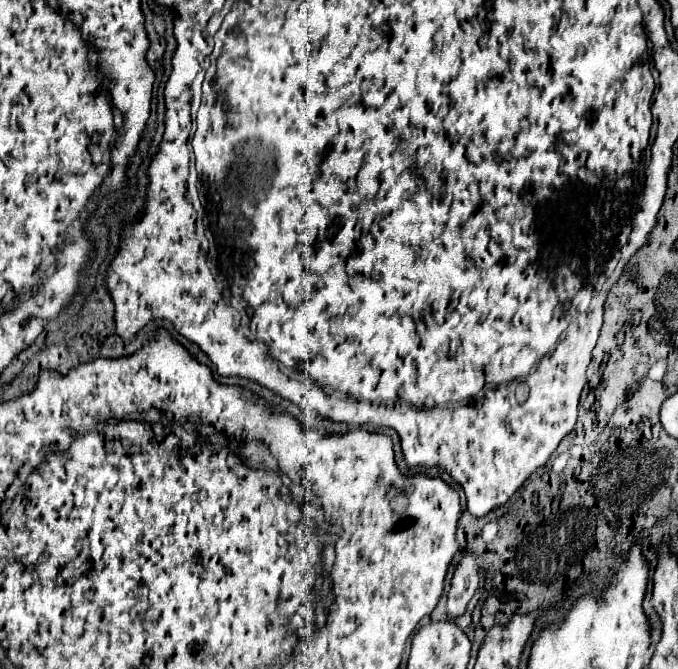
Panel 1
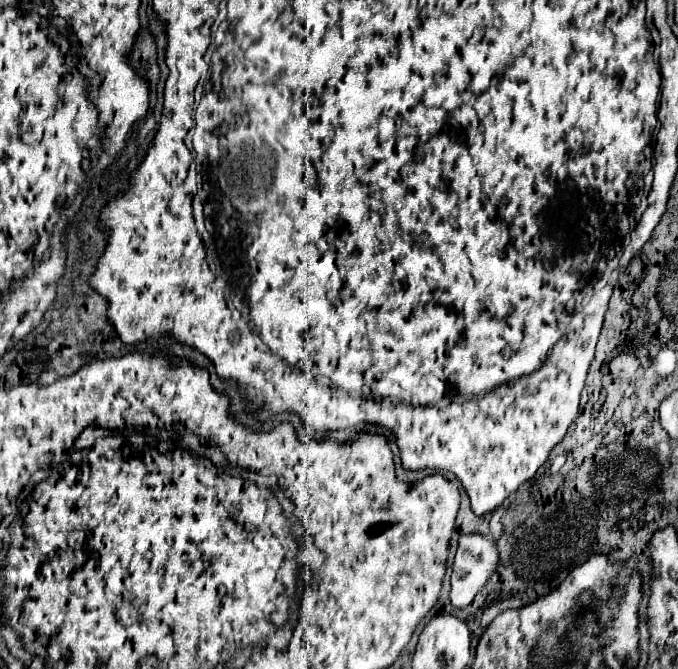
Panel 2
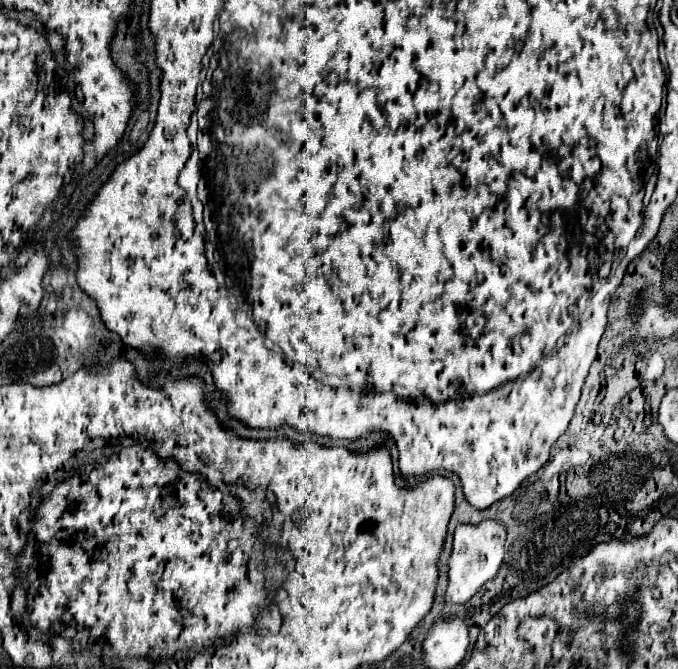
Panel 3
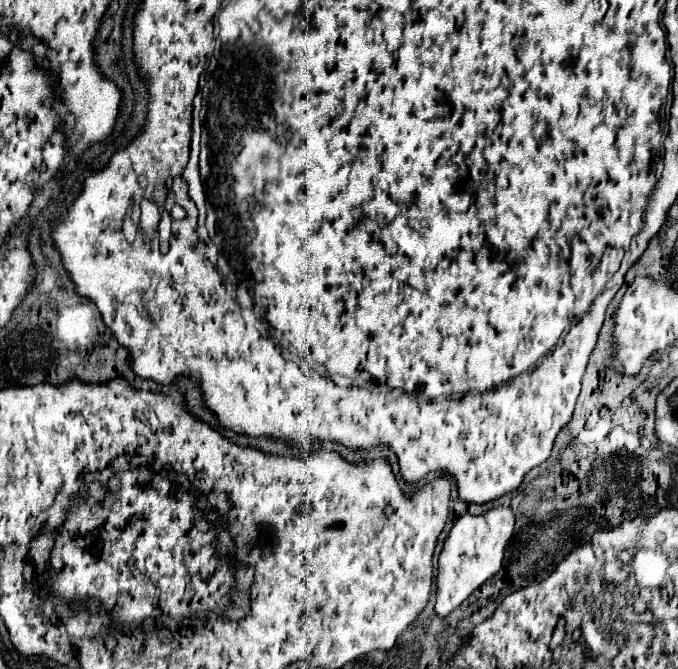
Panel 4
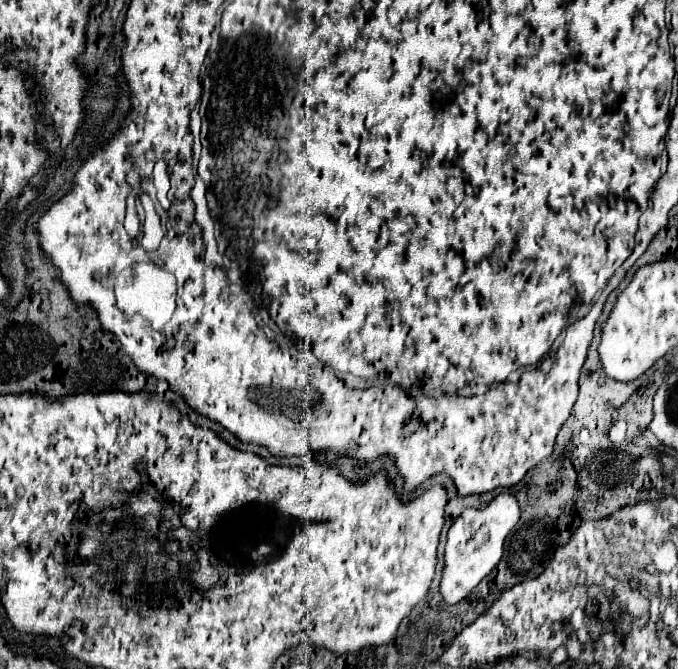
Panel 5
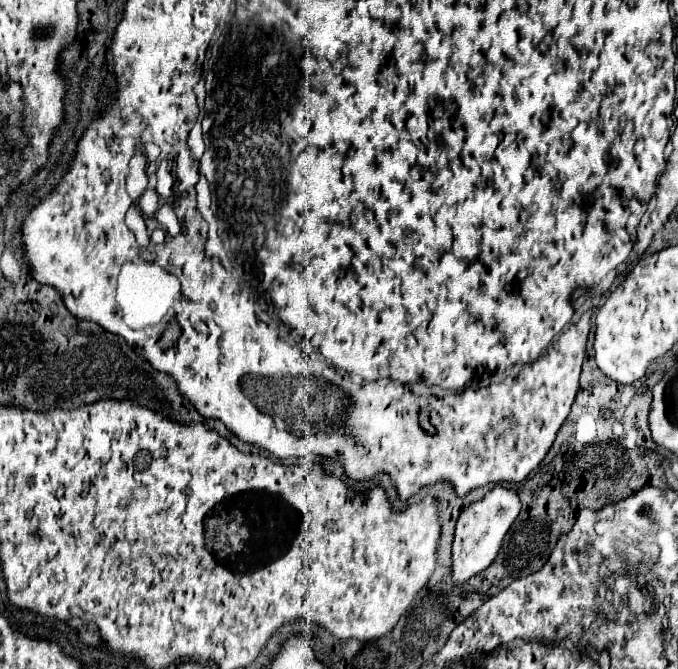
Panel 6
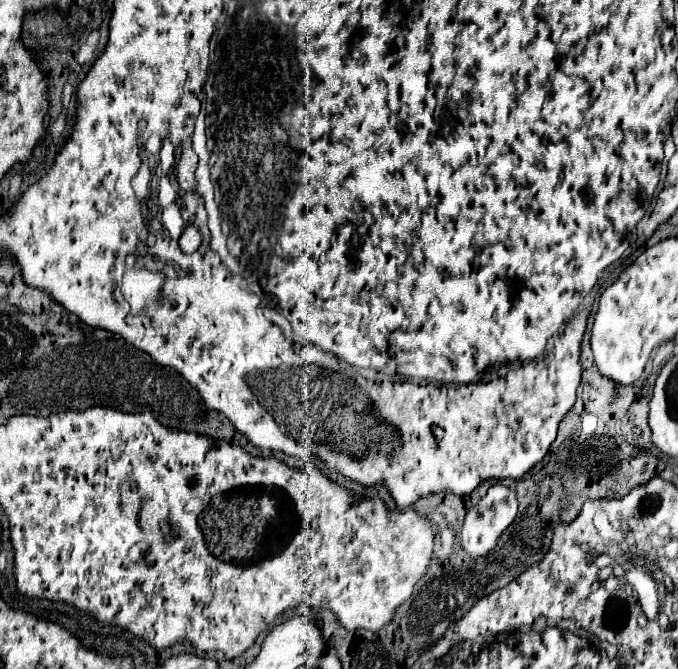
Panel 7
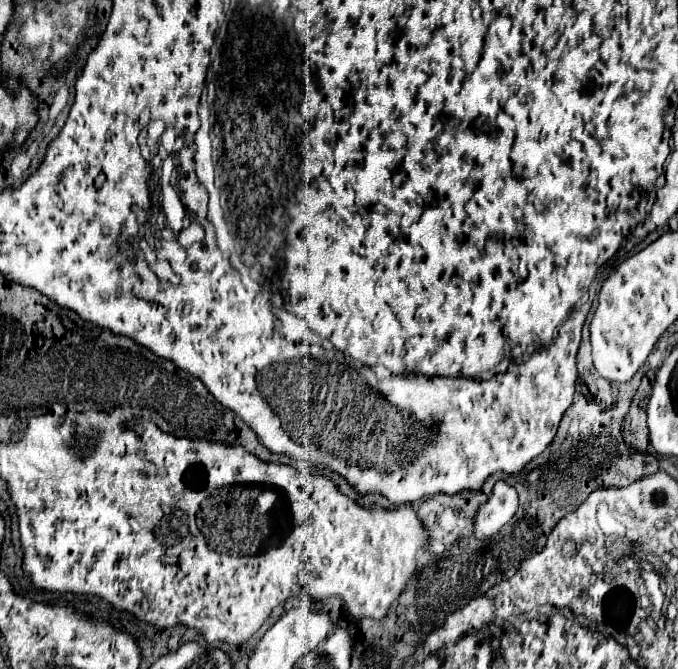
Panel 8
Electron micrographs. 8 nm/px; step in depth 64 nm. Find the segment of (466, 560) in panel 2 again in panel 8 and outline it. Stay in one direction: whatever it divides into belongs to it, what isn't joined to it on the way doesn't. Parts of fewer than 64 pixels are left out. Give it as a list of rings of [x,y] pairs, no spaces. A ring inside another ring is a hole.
[[[500,480],[494,486],[494,494],[490,500],[480,506],[474,518],[474,536],[480,540],[488,540],[514,516],[518,508],[518,492],[506,480]]]

